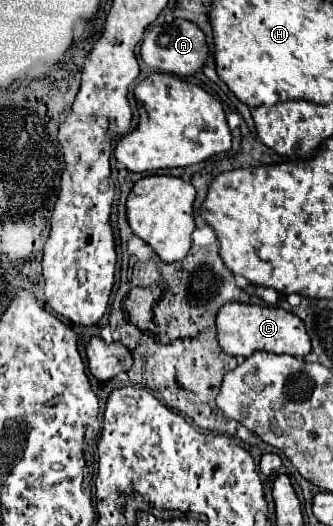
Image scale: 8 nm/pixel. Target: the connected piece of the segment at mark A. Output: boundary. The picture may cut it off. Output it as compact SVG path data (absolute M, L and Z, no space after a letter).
M173 19L171 23L161 23L161 25L151 27L151 31L147 31L147 35L141 43L139 53L141 53L141 59L155 71L189 77L203 67L209 47L207 47L205 35L199 31L199 27L195 27L193 23L187 23L185 19Z

